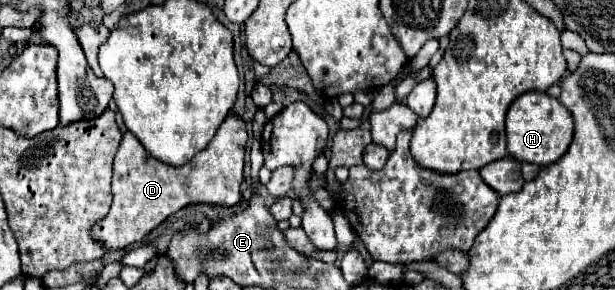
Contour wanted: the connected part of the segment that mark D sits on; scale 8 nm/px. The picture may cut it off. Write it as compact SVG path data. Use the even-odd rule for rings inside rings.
M230 114L218 128L212 142L198 152L186 166L168 166L152 158L138 142L132 132L126 132L114 158L114 180L112 180L112 208L110 212L92 226L92 240L100 242L104 250L122 250L130 244L140 242L150 230L164 222L170 214L178 212L188 204L208 202L218 206L232 206L240 202L242 168L246 154L246 124Z

